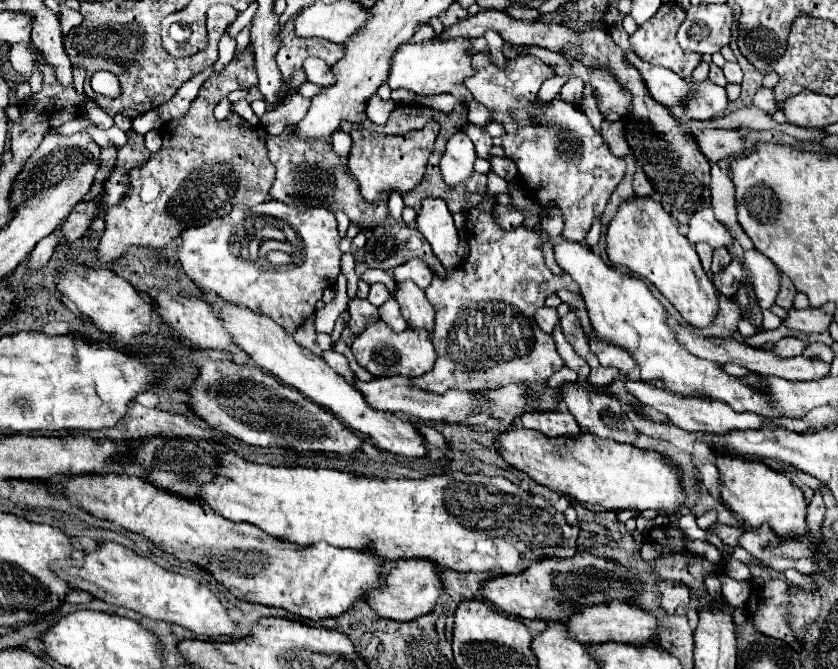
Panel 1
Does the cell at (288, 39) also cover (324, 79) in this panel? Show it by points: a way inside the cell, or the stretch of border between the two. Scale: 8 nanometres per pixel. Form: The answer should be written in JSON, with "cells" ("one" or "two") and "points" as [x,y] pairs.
{"cells":"two","points":[[302,71],[305,60],[309,59],[310,57],[320,58],[321,60],[324,60],[330,67]]}

